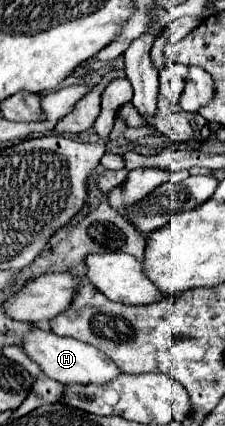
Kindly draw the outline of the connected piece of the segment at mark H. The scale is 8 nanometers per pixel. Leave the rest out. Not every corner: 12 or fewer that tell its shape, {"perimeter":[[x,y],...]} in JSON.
{"perimeter":[[36,325],[22,349],[60,383],[104,385],[120,369],[96,347]]}

